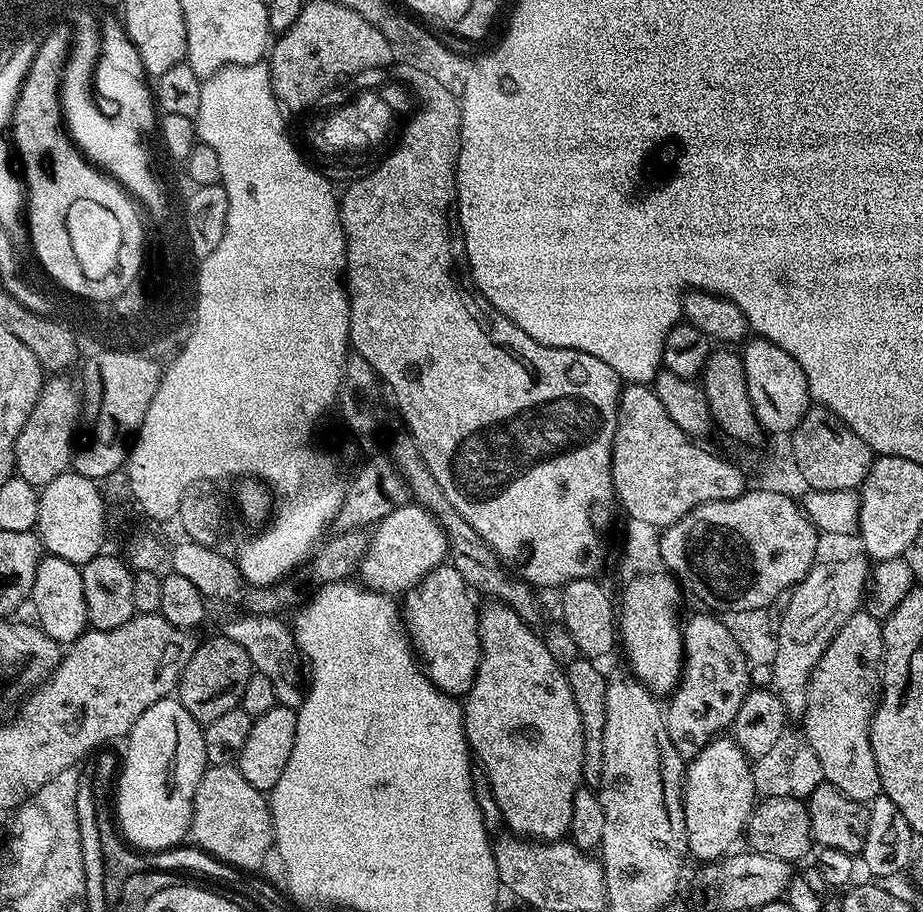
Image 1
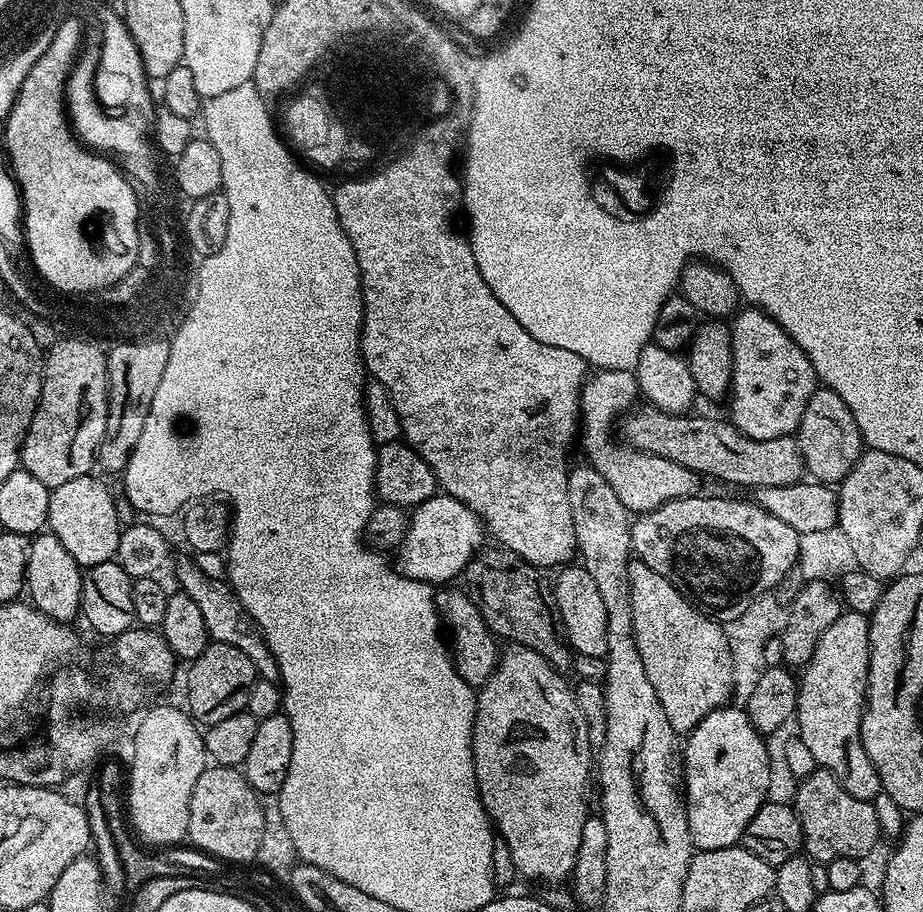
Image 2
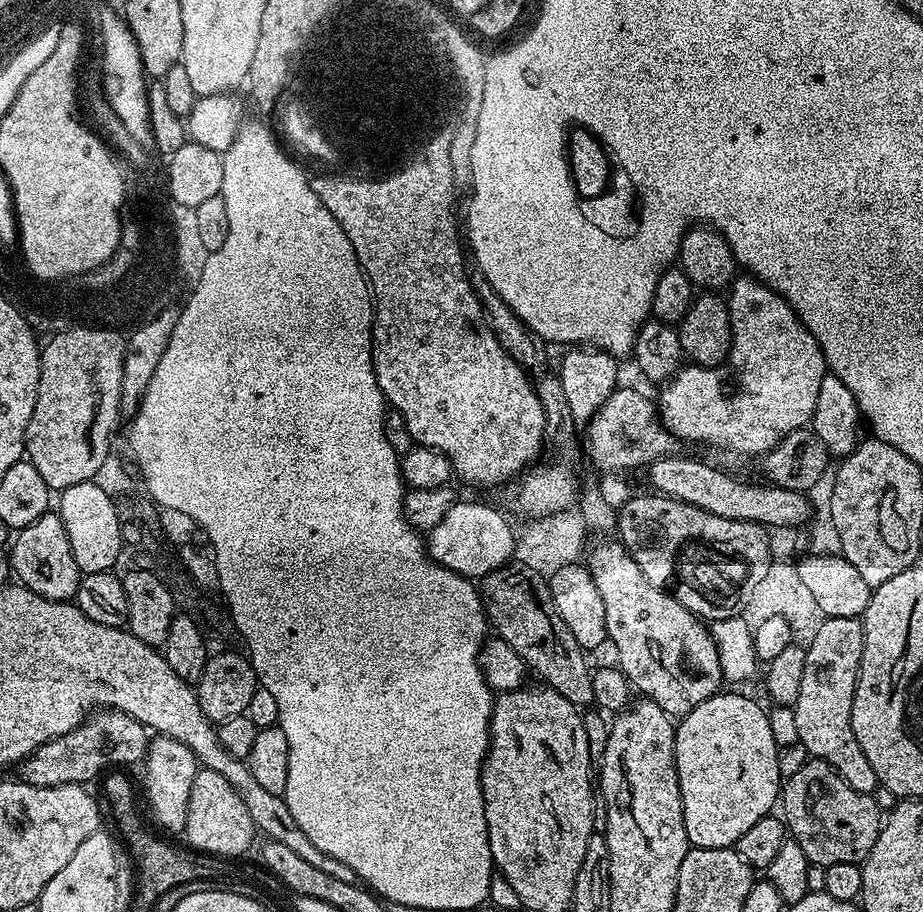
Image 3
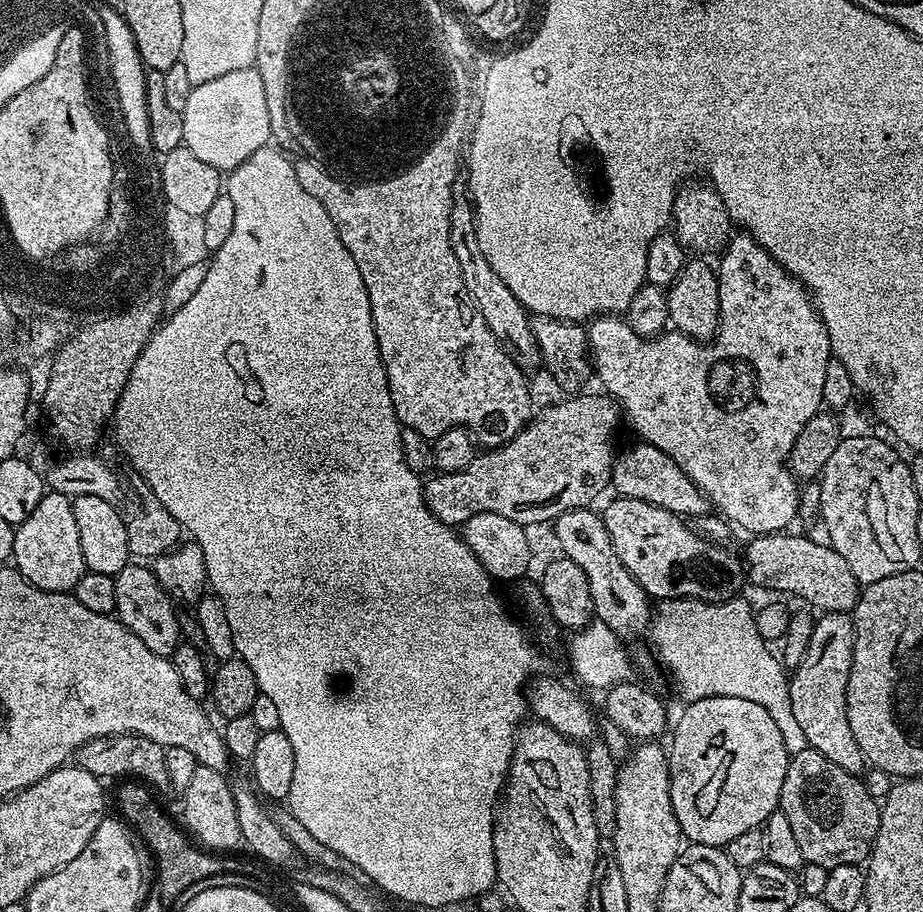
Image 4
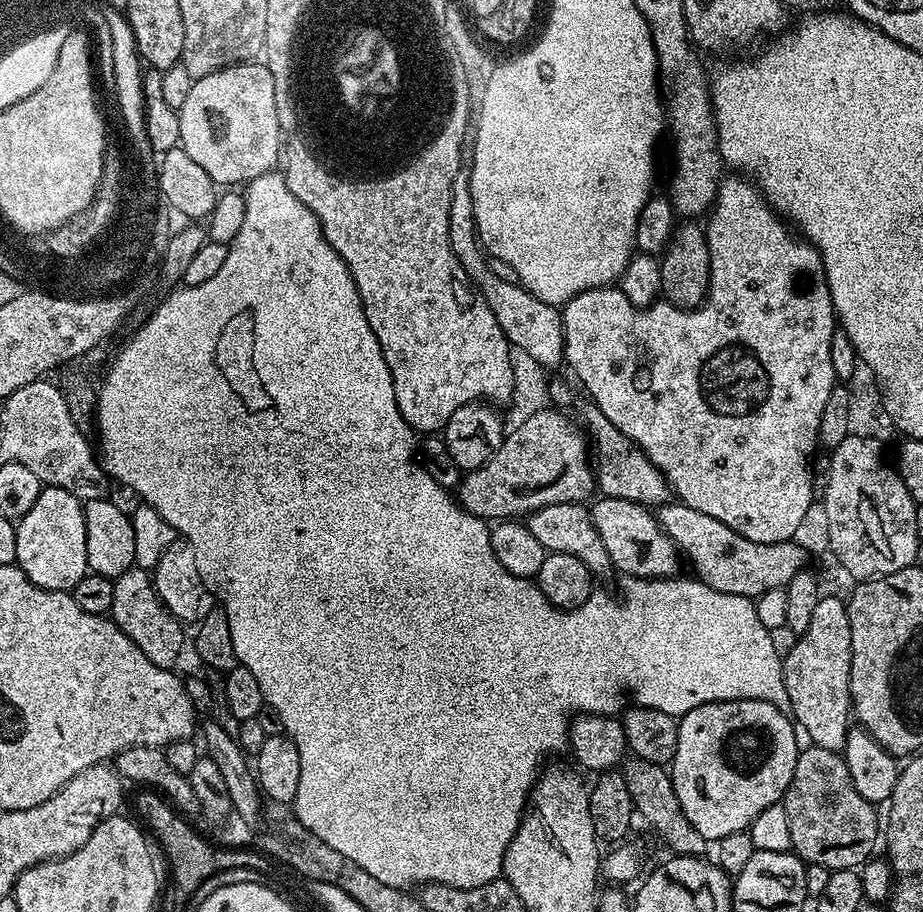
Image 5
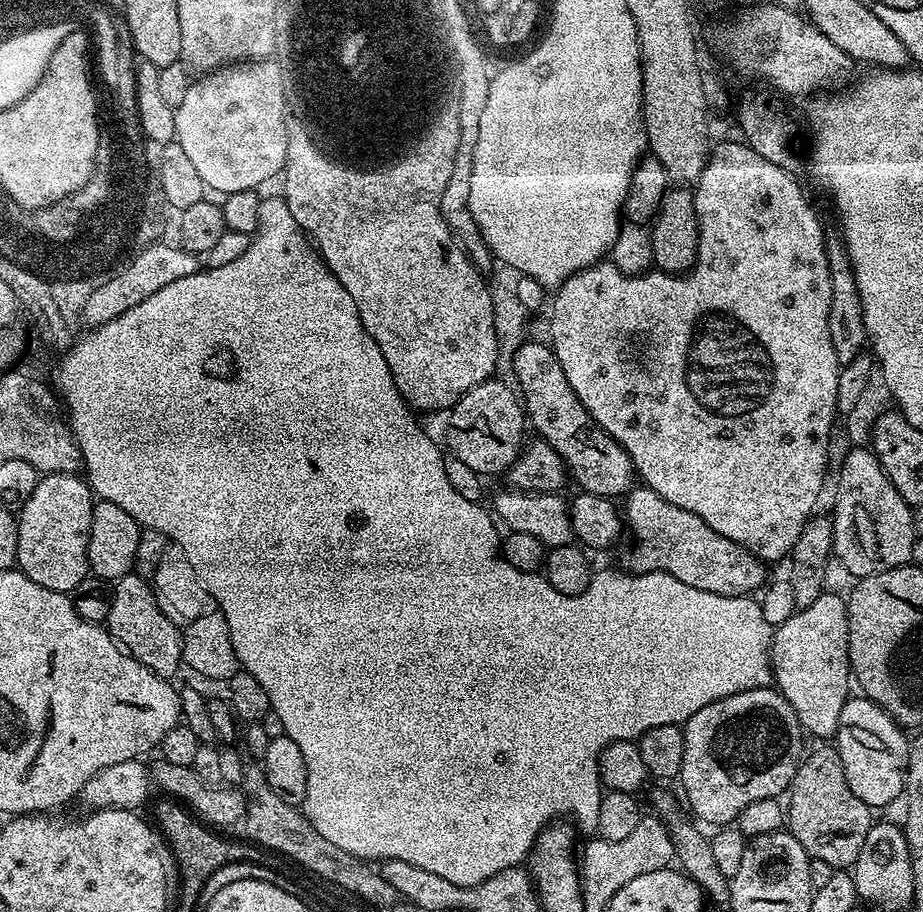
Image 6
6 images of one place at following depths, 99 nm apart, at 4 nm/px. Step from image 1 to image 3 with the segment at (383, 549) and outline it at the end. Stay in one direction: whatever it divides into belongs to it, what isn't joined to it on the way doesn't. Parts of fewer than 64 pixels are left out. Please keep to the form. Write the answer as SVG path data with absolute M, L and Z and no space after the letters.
M463 500L446 510L446 518L427 533L426 547L437 564L454 570L460 576L479 578L498 571L513 559L517 533L512 532L511 522L498 509L479 504L476 500Z

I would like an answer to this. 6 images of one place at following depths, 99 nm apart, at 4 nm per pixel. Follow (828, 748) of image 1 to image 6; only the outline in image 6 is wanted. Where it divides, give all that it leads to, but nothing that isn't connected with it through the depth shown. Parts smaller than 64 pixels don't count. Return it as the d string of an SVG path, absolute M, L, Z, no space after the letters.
M825 590L810 606L797 610L786 622L775 625L772 633L772 678L776 691L781 692L794 706L800 727L809 737L817 736L824 742L835 737L839 728L842 708L849 700L850 665L848 662L848 606L843 595L835 596L832 590Z

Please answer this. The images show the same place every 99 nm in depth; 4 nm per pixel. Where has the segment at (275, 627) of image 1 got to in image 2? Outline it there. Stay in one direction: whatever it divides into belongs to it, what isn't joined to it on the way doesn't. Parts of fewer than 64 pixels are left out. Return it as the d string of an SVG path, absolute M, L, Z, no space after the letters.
M177 555L174 560L175 568L176 580L180 583L177 585L186 594L190 594L190 598L199 607L202 618L206 622L209 637L218 644L238 646L238 650L242 650L242 654L246 654L246 658L250 658L250 662L254 662L257 677L279 681L280 671L266 646L264 635L234 594L232 585L228 583L227 579L210 578L210 575L204 574L191 555L180 557Z

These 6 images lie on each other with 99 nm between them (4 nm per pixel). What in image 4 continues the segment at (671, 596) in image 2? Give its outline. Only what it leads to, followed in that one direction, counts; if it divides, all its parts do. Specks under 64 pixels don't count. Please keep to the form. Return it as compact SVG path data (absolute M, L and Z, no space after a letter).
M591 507L570 510L554 521L561 553L585 572L586 582L590 582L592 610L599 623L610 626L610 630L614 630L614 634L621 638L636 636L639 632L647 633L654 615L650 597L628 573L626 566L622 566L614 550L614 542L610 542L603 515L599 511L592 511L596 510Z

